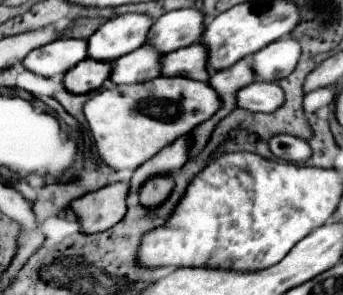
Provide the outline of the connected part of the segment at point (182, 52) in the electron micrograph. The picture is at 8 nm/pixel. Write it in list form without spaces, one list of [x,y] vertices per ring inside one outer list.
[[[202,43],[176,49],[172,53],[166,53],[162,57],[162,75],[180,75],[188,79],[208,81],[210,69],[208,69],[208,49],[204,49]]]

